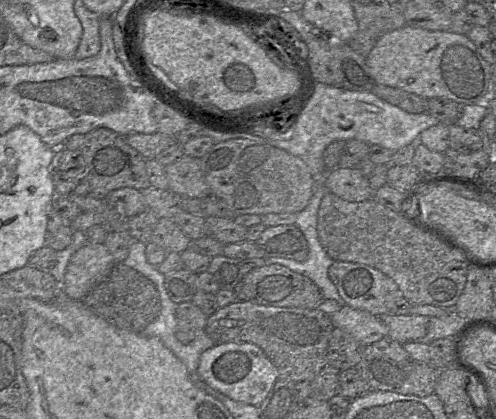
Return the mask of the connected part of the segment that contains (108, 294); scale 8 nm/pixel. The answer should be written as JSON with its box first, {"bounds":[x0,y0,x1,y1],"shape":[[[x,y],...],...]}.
{"bounds":[82,262,161,333],"shape":[[[115,262],[108,275],[82,301],[92,312],[117,328],[138,333],[151,324],[161,310],[154,283],[123,262]]]}

